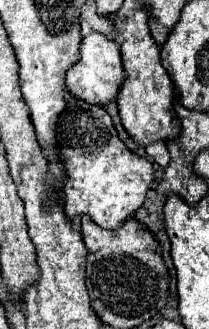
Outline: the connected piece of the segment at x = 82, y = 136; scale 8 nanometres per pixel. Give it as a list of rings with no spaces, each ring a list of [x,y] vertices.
[[[66,94],[66,98],[68,108],[58,124],[60,154],[68,176],[62,192],[64,212],[68,218],[90,216],[98,226],[116,230],[144,204],[146,192],[154,180],[152,162],[142,160],[124,146],[104,108],[84,104],[70,94]]]

